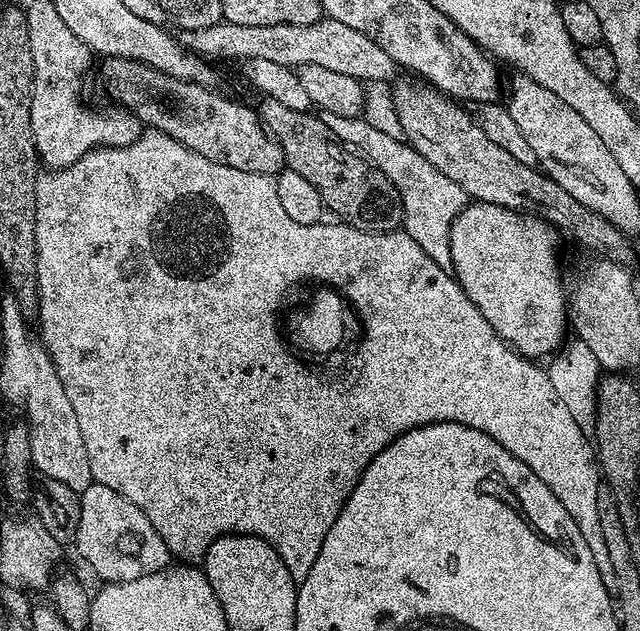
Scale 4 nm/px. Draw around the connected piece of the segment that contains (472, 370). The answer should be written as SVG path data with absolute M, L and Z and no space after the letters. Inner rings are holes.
M151 128L142 131L139 139L135 139L135 143L123 147L106 145L99 149L92 149L89 153L84 153L78 161L68 165L66 169L42 172L37 179L37 198L35 199L35 251L37 252L37 312L35 317L36 320L41 320L41 329L39 325L40 339L45 345L45 350L51 355L51 359L55 363L55 371L59 375L59 383L63 383L63 391L67 391L67 399L71 399L75 419L79 419L79 431L83 435L83 443L87 447L87 459L91 463L91 475L94 482L103 487L111 487L111 491L119 491L119 495L123 495L123 499L131 499L131 503L135 503L135 507L139 507L139 511L143 511L143 515L147 515L147 519L151 519L151 527L155 527L155 531L159 531L159 535L163 535L163 543L167 543L170 554L178 562L200 562L204 558L207 547L211 547L211 543L215 543L215 539L219 539L228 533L246 533L271 543L271 547L275 547L275 551L283 559L287 571L291 571L294 581L300 583L303 579L307 579L307 571L311 571L311 567L315 564L315 558L319 555L319 547L323 547L323 539L327 539L327 531L331 531L331 523L335 523L335 519L339 519L339 511L343 511L351 491L357 485L357 480L361 478L365 468L371 463L371 459L375 459L375 455L379 455L379 451L383 451L388 445L392 445L395 438L407 431L431 423L454 421L455 423L463 423L467 427L475 427L475 431L483 431L483 435L491 435L491 439L495 439L495 443L499 443L507 451L511 451L511 455L515 455L515 459L527 463L527 467L531 467L531 471L535 475L539 475L539 479L543 479L543 483L547 483L547 487L551 487L555 499L559 499L559 503L563 503L563 507L567 507L567 515L571 515L571 519L575 519L579 531L583 531L583 540L586 541L587 547L591 547L591 555L595 555L595 563L599 567L603 587L607 587L607 591L611 595L616 594L615 568L611 565L607 547L603 544L603 531L599 531L599 511L597 510L599 466L594 446L591 444L590 438L589 441L585 438L585 433L592 434L597 427L597 387L601 384L603 376L601 364L599 359L595 359L595 354L592 353L591 347L587 347L587 343L574 340L570 349L568 347L562 348L548 362L548 364L550 363L548 377L537 366L540 364L536 360L522 357L520 353L506 345L504 339L491 327L491 323L487 323L487 319L483 319L483 315L479 315L479 307L475 307L475 303L471 303L471 299L467 299L463 287L450 272L453 267L451 261L451 227L454 219L465 210L465 207L466 205L403 207L403 233L406 233L409 237L401 237L402 235L370 235L352 229L352 227L344 223L333 223L337 225L295 223L295 219L290 219L287 216L287 211L283 211L283 206L279 204L279 191L273 177L255 175L251 171L235 171L235 167L227 167L215 163L211 159L203 159L203 155L199 155L195 151L183 147L183 143L171 139L171 135L160 133L157 129ZM304 281L318 281L316 283L318 286L336 289L351 306L352 312L353 309L357 312L357 317L361 320L362 327L365 328L365 334L361 337L361 346L358 347L357 354L350 359L349 366L338 377L328 377L325 373L317 374L311 366L304 365L296 357L298 354L291 348L286 334L284 332L281 334L281 308L285 305L285 296L296 285L301 285Z

